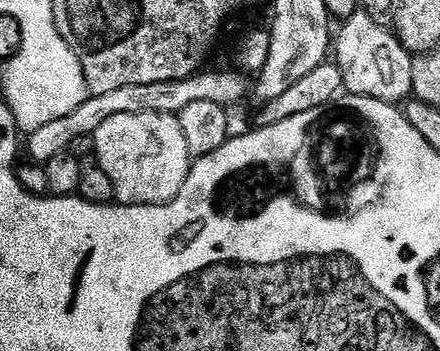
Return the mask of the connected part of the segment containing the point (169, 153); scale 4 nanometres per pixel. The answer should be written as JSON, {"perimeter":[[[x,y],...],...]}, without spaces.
{"perimeter":[[[139,109],[136,113],[120,113],[117,117],[108,117],[94,134],[92,155],[98,160],[104,173],[112,181],[114,199],[123,207],[143,207],[171,203],[178,196],[184,181],[190,172],[192,157],[188,145],[184,142],[184,133],[180,130],[177,114],[169,115],[166,111],[146,111]]]}

